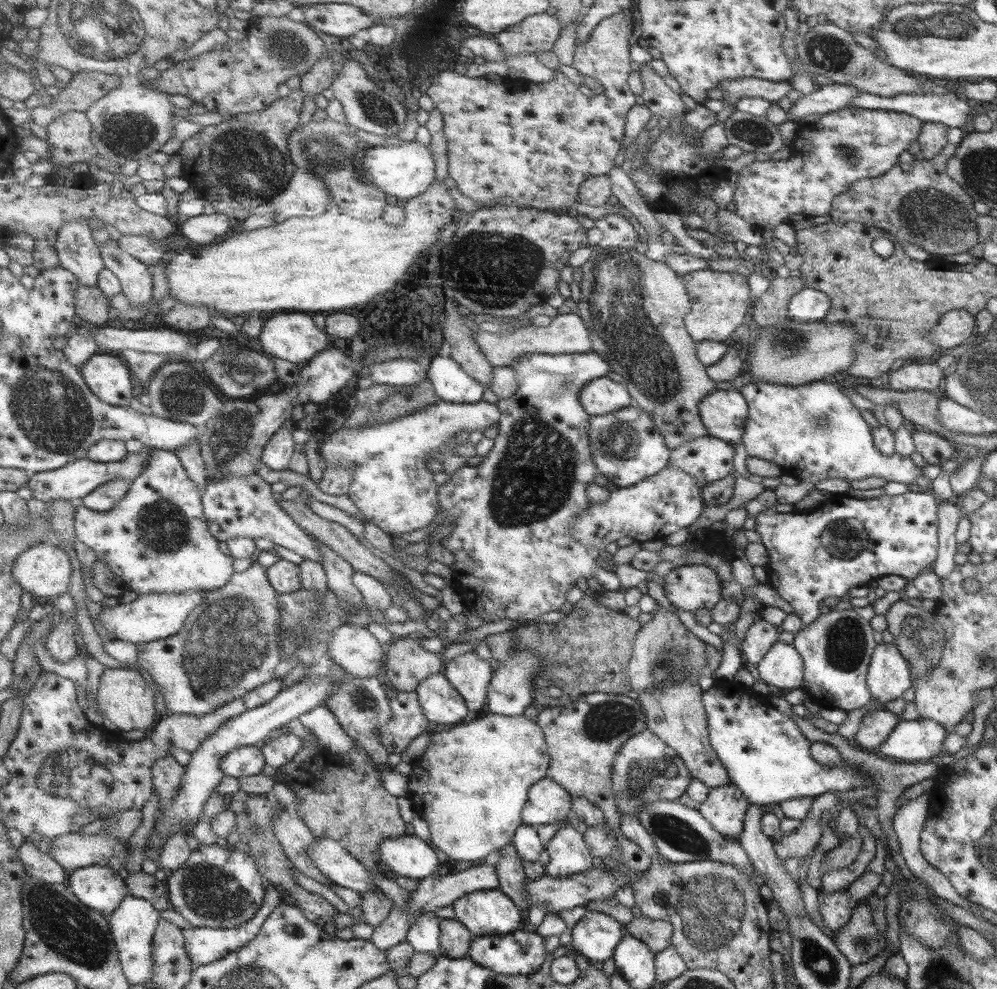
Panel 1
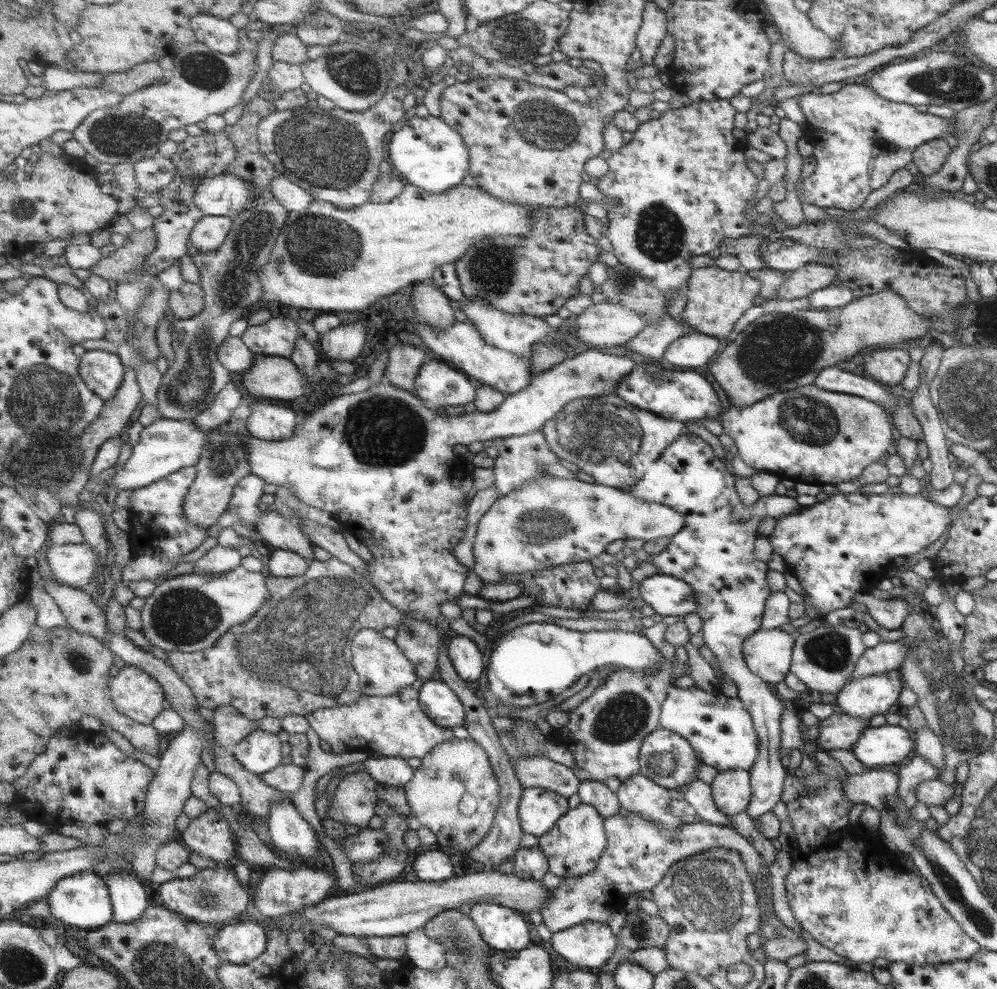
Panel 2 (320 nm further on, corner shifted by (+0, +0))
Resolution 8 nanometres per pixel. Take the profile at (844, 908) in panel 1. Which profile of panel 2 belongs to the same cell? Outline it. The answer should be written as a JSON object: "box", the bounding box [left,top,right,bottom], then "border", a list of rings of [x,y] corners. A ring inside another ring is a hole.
{"box":[786,748,981,967],"border":[[[818,748],[815,768],[807,771],[804,782],[806,794],[786,803],[788,816],[796,835],[802,860],[794,860],[786,876],[786,896],[790,910],[804,932],[844,956],[854,967],[868,967],[871,963],[904,962],[916,967],[942,965],[958,960],[970,960],[981,946],[972,940],[962,927],[942,907],[932,888],[922,876],[904,874],[888,864],[882,843],[874,842],[865,832],[850,823],[853,804],[843,793],[846,770],[840,762]]]}

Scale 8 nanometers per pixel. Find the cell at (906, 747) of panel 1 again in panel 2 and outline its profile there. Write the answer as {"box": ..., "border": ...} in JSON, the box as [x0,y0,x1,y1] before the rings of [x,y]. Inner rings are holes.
{"box":[851,724,912,770],"border":[[[900,724],[868,725],[851,751],[867,770],[888,769],[888,764],[898,764],[912,752],[912,738],[904,728],[900,728]]]}

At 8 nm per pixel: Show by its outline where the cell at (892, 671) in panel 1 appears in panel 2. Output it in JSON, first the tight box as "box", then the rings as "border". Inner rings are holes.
{"box":[831,670,902,721],"border":[[[899,670],[848,680],[831,700],[838,711],[870,721],[876,714],[886,715],[896,704],[902,681]]]}

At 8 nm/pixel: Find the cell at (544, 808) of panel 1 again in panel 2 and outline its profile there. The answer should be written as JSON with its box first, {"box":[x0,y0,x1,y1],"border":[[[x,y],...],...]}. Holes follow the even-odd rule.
{"box":[521,788,571,837],"border":[[[527,788],[521,802],[523,828],[535,837],[546,837],[571,810],[567,796],[547,788]]]}

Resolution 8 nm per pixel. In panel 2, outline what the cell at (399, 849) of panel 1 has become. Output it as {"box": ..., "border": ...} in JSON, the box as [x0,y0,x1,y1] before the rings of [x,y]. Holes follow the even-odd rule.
{"box":[411,849,457,882],"border":[[[440,849],[413,857],[411,868],[416,871],[421,881],[443,882],[457,876],[456,864]]]}

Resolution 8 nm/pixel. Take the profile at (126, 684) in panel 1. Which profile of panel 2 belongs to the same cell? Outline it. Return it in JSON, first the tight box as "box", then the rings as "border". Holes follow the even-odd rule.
{"box":[111,665,168,725],"border":[[[127,665],[111,679],[117,707],[138,722],[153,725],[168,708],[167,692],[158,679],[144,669]]]}

